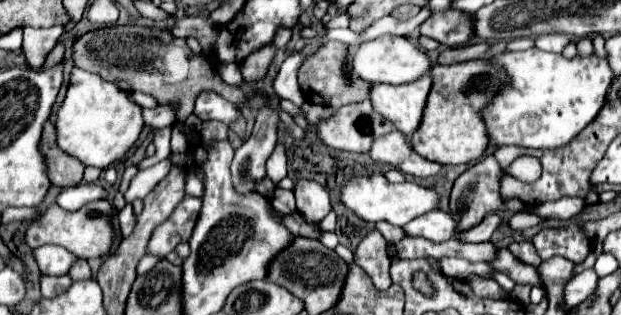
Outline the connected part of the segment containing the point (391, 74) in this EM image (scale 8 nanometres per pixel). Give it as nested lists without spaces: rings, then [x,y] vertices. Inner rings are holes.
[[[381,35],[377,39],[365,41],[357,47],[353,55],[353,71],[359,79],[369,83],[411,83],[419,79],[423,73],[431,71],[429,57],[425,51],[421,51],[417,45],[413,45],[409,39],[397,35]]]

